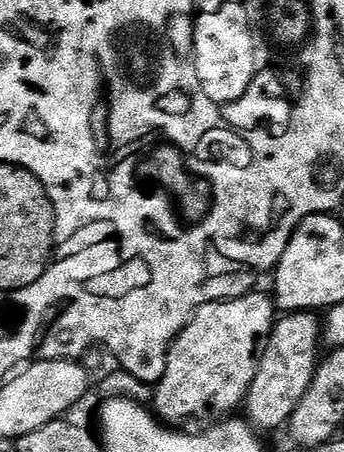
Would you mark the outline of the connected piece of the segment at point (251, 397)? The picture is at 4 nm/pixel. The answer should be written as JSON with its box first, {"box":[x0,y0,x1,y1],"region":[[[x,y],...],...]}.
{"box":[244,311,324,432],"region":[[[292,311],[277,320],[270,334],[264,357],[256,377],[246,393],[244,415],[251,427],[259,432],[278,431],[289,424],[296,405],[312,385],[314,370],[320,362],[318,346],[324,343],[324,323],[309,311]]]}

